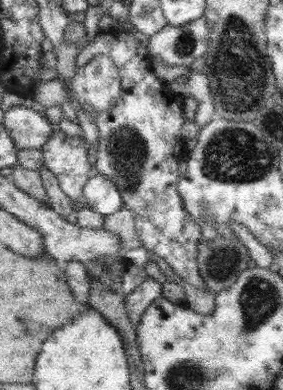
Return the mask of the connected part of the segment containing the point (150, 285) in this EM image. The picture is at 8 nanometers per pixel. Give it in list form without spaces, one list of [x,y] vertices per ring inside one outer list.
[[[141,275],[137,288],[130,296],[125,296],[127,314],[137,327],[141,322],[147,307],[162,295],[162,284],[154,281],[152,277]]]

